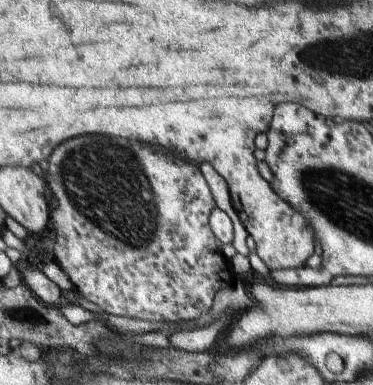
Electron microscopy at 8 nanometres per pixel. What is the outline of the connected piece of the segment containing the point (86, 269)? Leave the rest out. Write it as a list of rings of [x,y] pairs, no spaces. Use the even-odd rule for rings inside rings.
[[[78,136],[68,140],[68,144],[60,144],[56,148],[56,156],[48,160],[48,186],[52,189],[53,196],[58,199],[58,204],[51,214],[56,243],[54,247],[54,260],[64,269],[74,285],[74,291],[81,294],[86,300],[100,306],[106,314],[114,316],[127,316],[128,318],[140,318],[148,322],[177,323],[178,321],[191,321],[206,313],[212,306],[214,294],[220,288],[232,286],[234,274],[230,259],[226,260],[222,252],[216,248],[216,238],[208,225],[210,212],[215,208],[215,202],[205,181],[204,175],[198,170],[196,163],[190,164],[186,160],[180,160],[172,156],[170,152],[154,152],[148,144],[134,142],[134,140],[122,140],[122,138],[108,138],[108,136]]]

